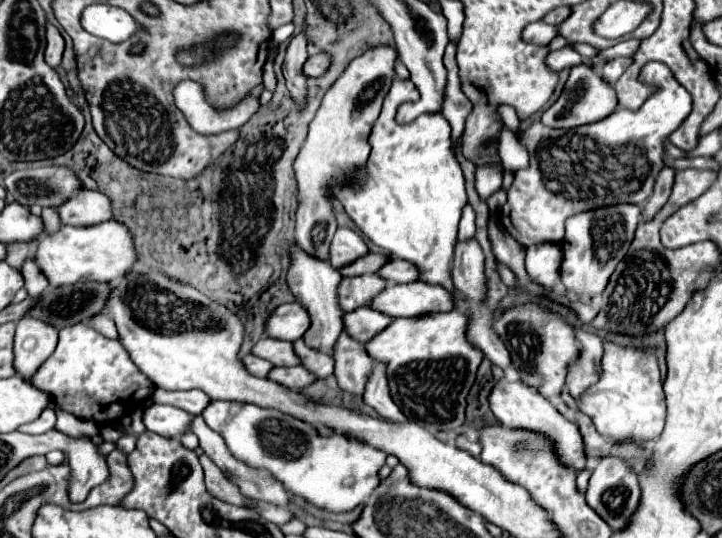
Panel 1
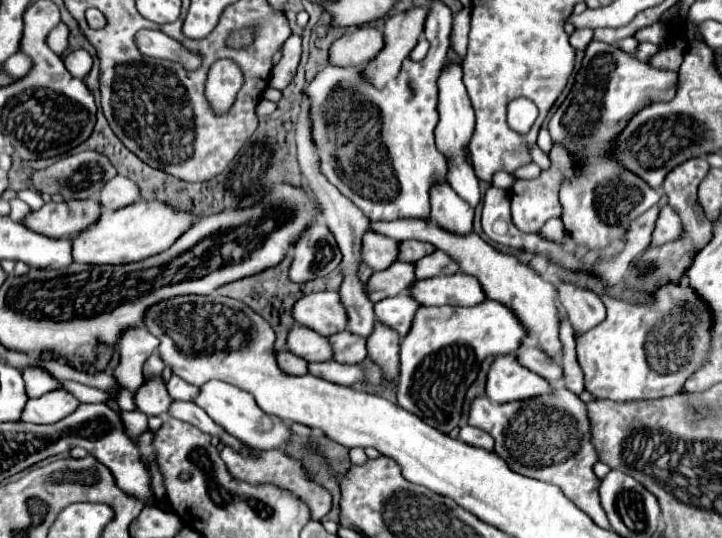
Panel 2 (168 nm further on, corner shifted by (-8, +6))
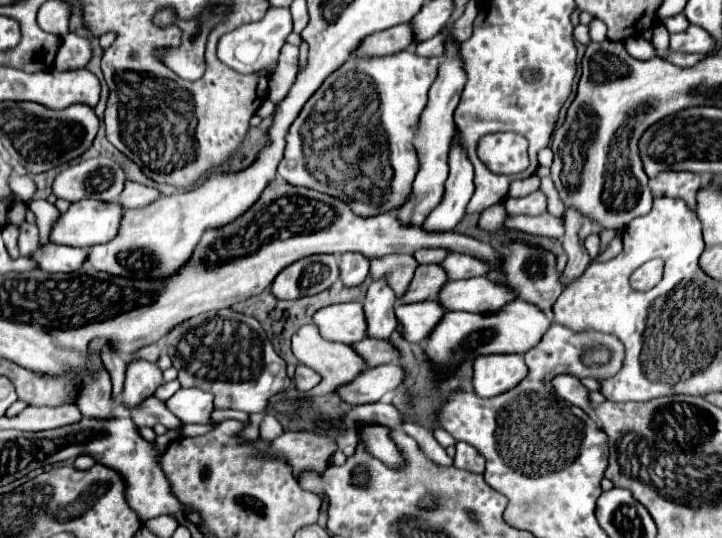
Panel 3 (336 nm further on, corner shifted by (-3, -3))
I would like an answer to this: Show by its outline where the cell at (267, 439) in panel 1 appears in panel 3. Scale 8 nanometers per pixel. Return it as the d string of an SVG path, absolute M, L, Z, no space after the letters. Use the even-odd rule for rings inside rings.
M181 388L165 404L183 424L215 424L211 418L215 410L213 394L209 392L199 388Z

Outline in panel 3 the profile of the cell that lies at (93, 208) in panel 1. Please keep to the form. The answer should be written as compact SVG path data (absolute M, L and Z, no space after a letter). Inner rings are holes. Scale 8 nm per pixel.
M125 182L123 194L115 202L121 202L122 214L125 210L137 210L149 202L153 202L159 196L159 190L137 184L137 182Z

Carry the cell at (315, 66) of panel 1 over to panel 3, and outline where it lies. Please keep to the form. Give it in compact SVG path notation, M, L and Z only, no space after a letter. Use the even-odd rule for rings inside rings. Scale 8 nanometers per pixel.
M401 24L401 26L393 26L389 30L375 32L369 38L363 38L361 46L357 46L357 50L351 56L355 56L355 58L389 56L389 54L397 54L399 50L409 50L411 42L413 42L411 28Z

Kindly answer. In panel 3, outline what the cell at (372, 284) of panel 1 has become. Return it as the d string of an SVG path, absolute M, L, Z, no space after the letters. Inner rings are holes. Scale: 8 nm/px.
M437 264L429 266L417 266L417 274L413 276L413 282L409 282L409 290L405 292L405 298L399 298L401 304L411 302L423 302L423 300L435 300L439 294L439 288L447 282L445 272Z

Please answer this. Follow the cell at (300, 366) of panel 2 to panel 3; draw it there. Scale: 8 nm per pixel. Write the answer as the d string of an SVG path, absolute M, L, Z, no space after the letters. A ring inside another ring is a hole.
M299 364L297 368L295 368L295 388L301 392L301 394L305 394L305 392L309 392L315 384L319 384L319 374L315 374L315 370L311 370L311 368L307 368L307 366L303 366L303 364Z

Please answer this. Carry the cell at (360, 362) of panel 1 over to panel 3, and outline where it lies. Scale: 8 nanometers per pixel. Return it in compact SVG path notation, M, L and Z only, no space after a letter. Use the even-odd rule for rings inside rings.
M349 252L339 256L339 270L341 270L341 282L349 288L363 284L363 280L369 274L369 260L363 254Z

